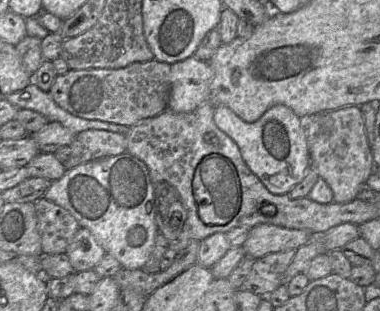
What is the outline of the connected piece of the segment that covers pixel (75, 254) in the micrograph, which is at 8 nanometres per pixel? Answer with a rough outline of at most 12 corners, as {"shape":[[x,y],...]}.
{"shape":[[86,228],[67,246],[74,272],[93,270],[106,251]]}

